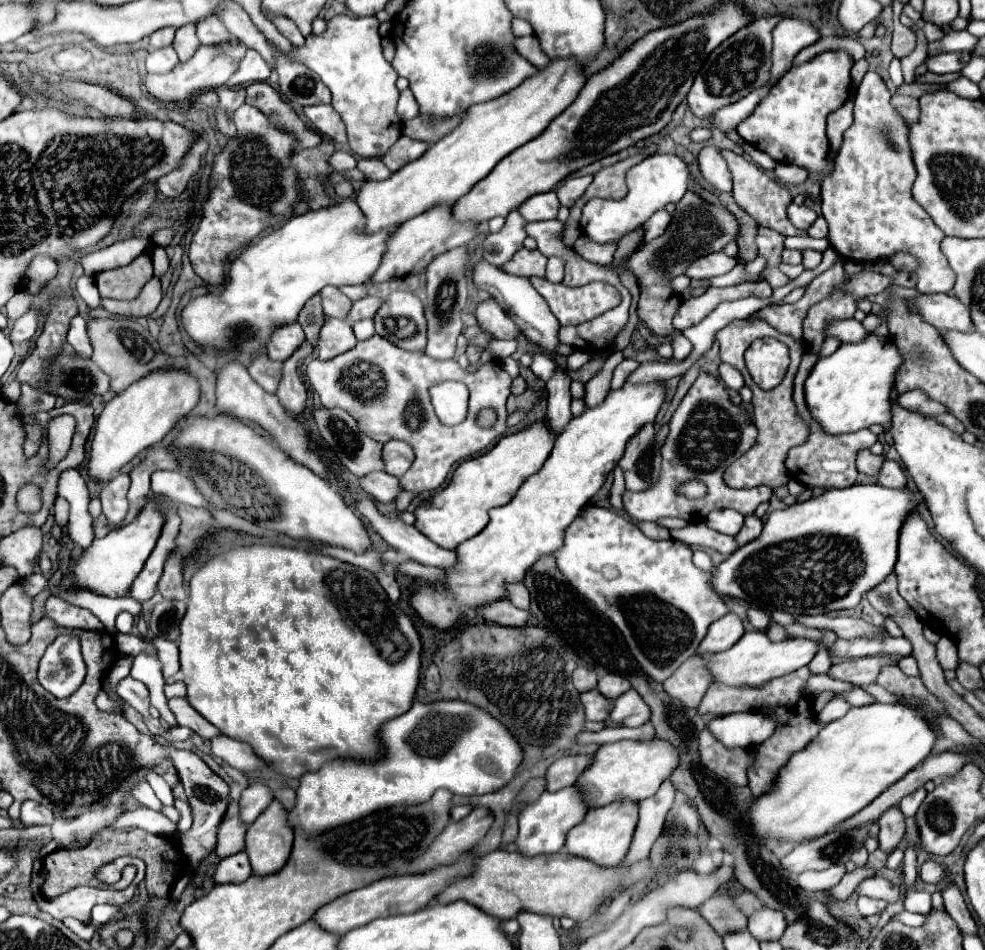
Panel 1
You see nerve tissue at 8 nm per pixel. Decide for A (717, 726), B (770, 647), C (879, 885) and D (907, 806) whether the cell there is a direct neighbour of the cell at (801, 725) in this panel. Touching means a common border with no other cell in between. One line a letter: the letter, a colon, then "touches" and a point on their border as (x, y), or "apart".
A: touches (760, 713)
B: touches (762, 684)
C: apart
D: apart

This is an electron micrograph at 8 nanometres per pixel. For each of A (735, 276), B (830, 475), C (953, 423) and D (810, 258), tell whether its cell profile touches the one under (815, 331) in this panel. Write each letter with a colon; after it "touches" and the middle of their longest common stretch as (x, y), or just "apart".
A: apart
B: touches (811, 352)
C: apart
D: apart

